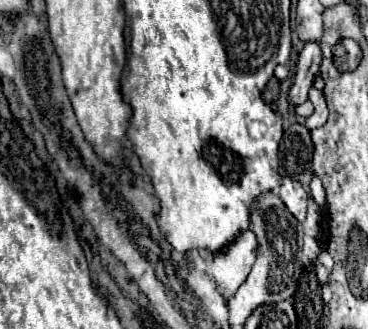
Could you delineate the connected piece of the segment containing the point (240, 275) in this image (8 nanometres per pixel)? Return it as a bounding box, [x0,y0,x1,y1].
[200,231,258,299]

